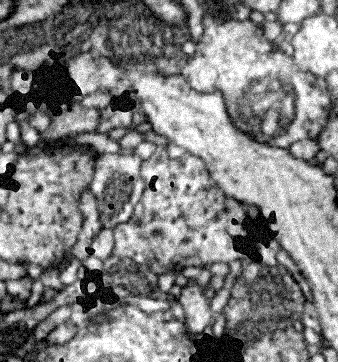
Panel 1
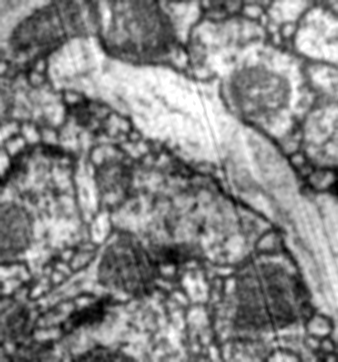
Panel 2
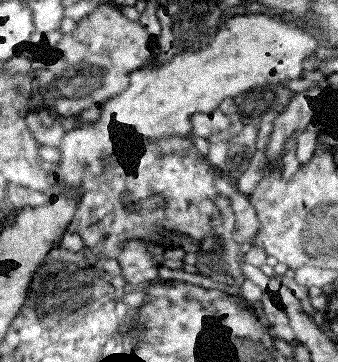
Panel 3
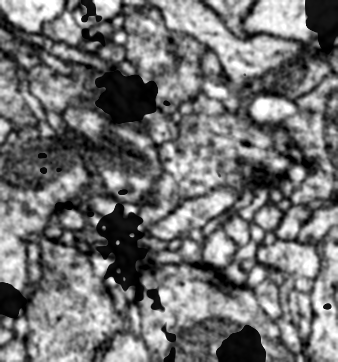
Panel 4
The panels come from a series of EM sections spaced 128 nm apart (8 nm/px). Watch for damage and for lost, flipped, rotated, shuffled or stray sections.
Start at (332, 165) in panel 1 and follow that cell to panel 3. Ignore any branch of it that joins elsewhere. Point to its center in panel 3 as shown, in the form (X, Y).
(18, 197)

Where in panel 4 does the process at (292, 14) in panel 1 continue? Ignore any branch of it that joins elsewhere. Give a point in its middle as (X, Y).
(64, 29)

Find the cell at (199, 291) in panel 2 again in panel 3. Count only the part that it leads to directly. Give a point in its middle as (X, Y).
(136, 264)

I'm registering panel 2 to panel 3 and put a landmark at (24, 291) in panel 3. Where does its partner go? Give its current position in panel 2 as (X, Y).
(312, 279)

